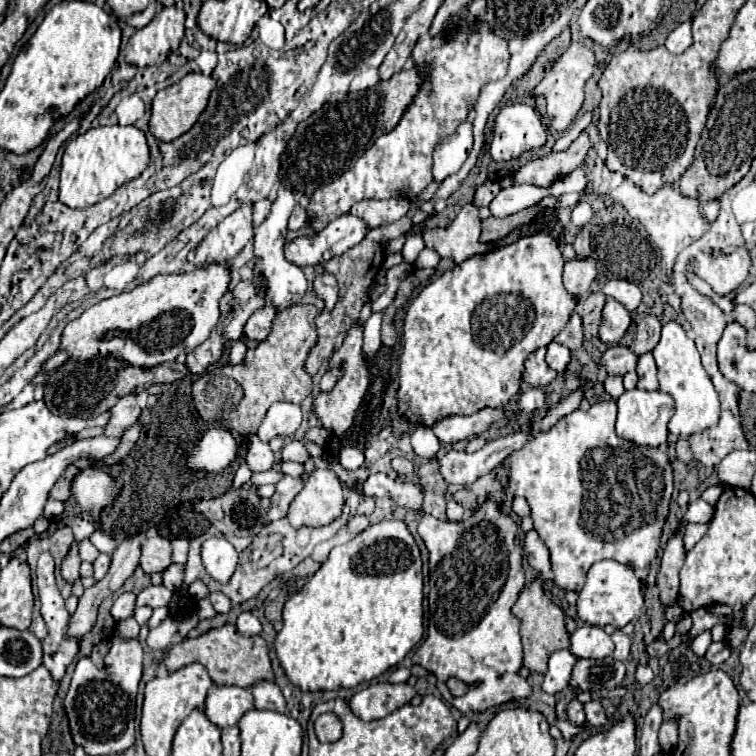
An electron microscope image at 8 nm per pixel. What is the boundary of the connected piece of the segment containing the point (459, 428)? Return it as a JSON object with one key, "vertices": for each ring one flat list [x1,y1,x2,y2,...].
{"vertices":[[482,408,480,412,472,416,448,416,438,420,432,426,432,432,438,436,444,444,454,444,458,440,466,440,472,436,478,436,480,432,488,430,490,424,502,418,502,412,496,408]]}

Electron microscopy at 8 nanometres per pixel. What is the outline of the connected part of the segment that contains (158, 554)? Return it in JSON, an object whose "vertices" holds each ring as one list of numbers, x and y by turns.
{"vertices":[[150,534,146,536,146,540,142,542,142,556,140,556,140,568,146,574,154,574,154,572,164,572,170,566,170,542,158,534]]}

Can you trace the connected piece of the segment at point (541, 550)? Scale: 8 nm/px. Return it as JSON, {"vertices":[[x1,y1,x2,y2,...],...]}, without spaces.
{"vertices":[[530,530,530,532,526,534,524,552,526,552,526,556,528,556,530,566,532,566,536,572,540,572,540,574,544,574,544,576,550,574,550,570,552,570,550,550,546,548,546,544,542,542,542,538,538,536,536,530]]}

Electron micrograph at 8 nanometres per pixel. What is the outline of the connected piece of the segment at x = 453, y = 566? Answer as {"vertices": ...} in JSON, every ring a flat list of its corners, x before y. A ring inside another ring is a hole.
{"vertices":[[488,498,482,506,478,506,474,512,472,512,472,518,466,518,466,520,460,520,460,522,448,522,448,520,438,520,433,516,424,514,422,520,418,522,418,534,422,536,426,548,428,548,428,554,430,554,430,580,428,580,428,586,430,586,430,592,428,592,428,636,424,640,424,644,420,644,412,656,412,662,414,664,420,664,424,666,428,672,432,672,436,676,436,688,438,692,442,694,442,698,446,702,450,702,454,708,458,708,462,714,482,714,486,712,488,708,492,706,500,706,500,704,506,704,510,700,520,700,520,698,528,698,532,694,532,688,530,684,526,682,526,678,522,678,518,674,518,670,522,668,522,642,520,642,520,618,514,616,512,612,512,606,516,604,524,584,526,584,526,576,524,576,524,568,522,568,522,546,516,544,516,536,518,536,518,524,514,522,512,514,506,514,500,504,496,504,492,498],[454,676,458,680,462,680,466,686,468,686,468,692,462,696,462,698,454,698,448,688,446,688,446,680]]}

